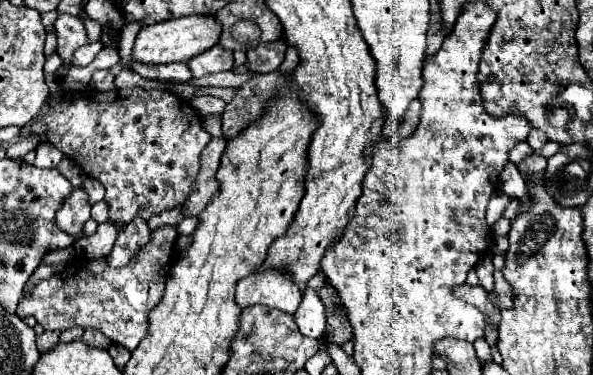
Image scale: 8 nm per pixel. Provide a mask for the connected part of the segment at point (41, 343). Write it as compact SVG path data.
M58 330L40 334L40 336L36 338L36 342L38 342L38 350L50 350L50 348L54 348L54 346L60 342L60 340L58 340L58 336L60 336L60 332L58 332Z

